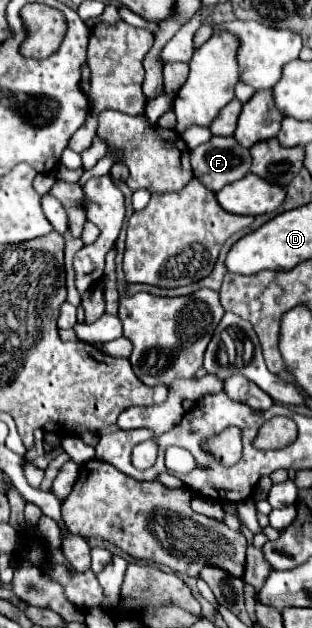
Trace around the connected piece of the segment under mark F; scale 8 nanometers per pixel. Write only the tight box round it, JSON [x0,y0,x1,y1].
[191,137,251,193]

